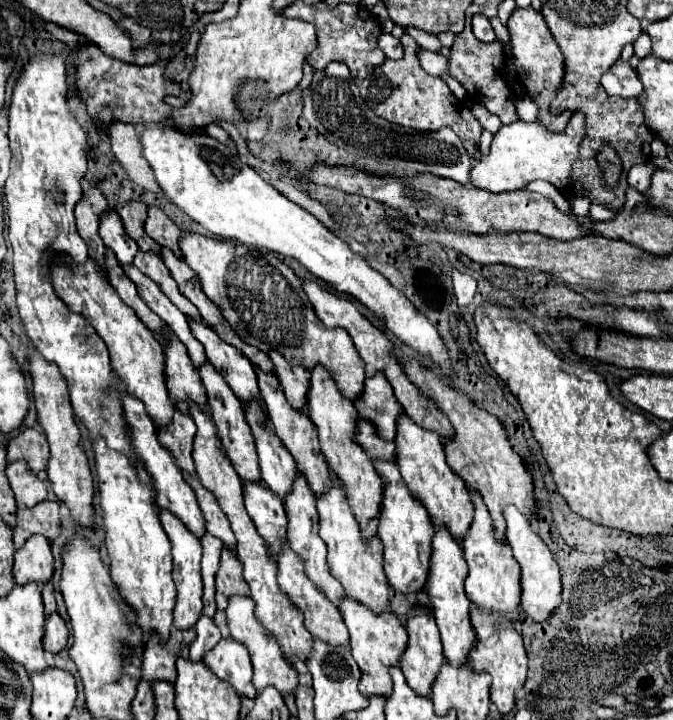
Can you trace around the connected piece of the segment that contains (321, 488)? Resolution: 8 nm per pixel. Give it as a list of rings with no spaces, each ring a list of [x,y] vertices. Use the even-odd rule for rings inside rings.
[[[256,369],[256,375],[258,375],[258,385],[260,385],[260,395],[262,395],[262,401],[268,409],[270,423],[276,429],[276,435],[280,437],[280,441],[284,441],[284,447],[292,453],[292,457],[298,465],[296,469],[304,469],[304,477],[308,477],[308,485],[312,485],[312,493],[316,493],[316,499],[320,499],[328,491],[328,485],[332,485],[332,481],[330,481],[330,469],[324,461],[324,455],[320,453],[314,423],[310,421],[306,411],[294,411],[288,405],[284,391],[280,389],[280,381],[274,375],[262,373],[260,369]]]

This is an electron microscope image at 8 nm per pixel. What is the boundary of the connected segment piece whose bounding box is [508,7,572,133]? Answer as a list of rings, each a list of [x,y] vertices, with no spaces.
[[[526,7],[526,9],[516,9],[510,19],[508,19],[508,31],[510,31],[510,43],[512,43],[512,53],[514,53],[514,65],[516,73],[526,87],[528,97],[538,105],[538,121],[540,125],[548,125],[554,132],[562,132],[566,128],[572,113],[563,111],[560,117],[552,117],[548,113],[548,105],[554,99],[554,91],[562,87],[562,77],[564,77],[564,55],[558,49],[554,37],[548,33],[544,17]]]

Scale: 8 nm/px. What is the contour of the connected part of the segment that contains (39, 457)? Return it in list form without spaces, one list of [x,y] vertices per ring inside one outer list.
[[[26,429],[24,433],[10,439],[8,447],[8,461],[26,461],[32,473],[40,473],[48,465],[48,441],[42,431]]]

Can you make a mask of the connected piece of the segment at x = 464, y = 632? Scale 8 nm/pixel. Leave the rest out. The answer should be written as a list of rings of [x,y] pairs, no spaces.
[[[442,529],[436,531],[432,541],[432,561],[430,561],[430,575],[426,583],[426,593],[432,601],[432,615],[442,635],[444,655],[450,665],[464,665],[468,661],[468,649],[474,645],[474,629],[470,623],[470,601],[464,593],[464,579],[468,575],[468,565],[462,555],[462,547],[456,545],[454,537]]]

